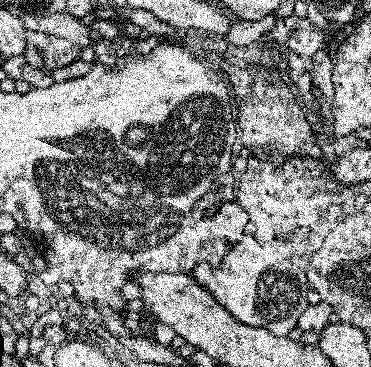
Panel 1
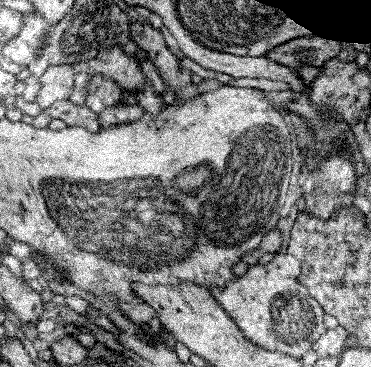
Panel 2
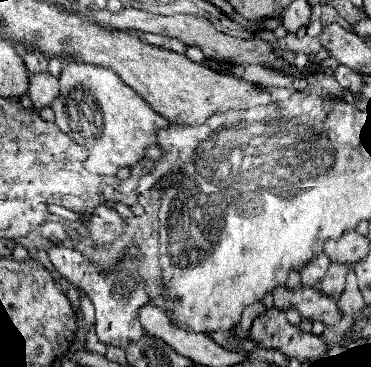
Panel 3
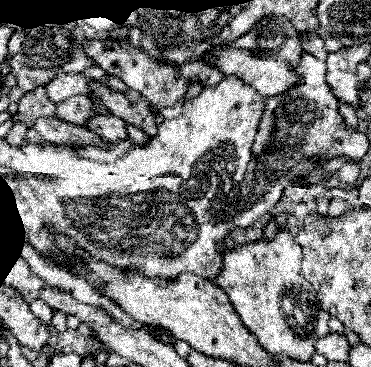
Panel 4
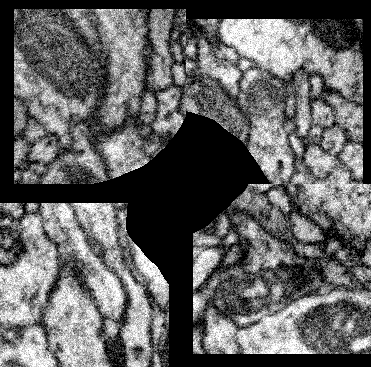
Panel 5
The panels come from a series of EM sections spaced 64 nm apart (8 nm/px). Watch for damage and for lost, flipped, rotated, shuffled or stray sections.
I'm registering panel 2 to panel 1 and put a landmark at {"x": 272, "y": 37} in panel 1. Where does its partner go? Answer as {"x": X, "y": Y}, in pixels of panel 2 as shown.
{"x": 330, "y": 80}

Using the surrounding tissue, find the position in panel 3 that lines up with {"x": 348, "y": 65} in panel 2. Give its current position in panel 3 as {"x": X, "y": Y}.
{"x": 116, "y": 345}

